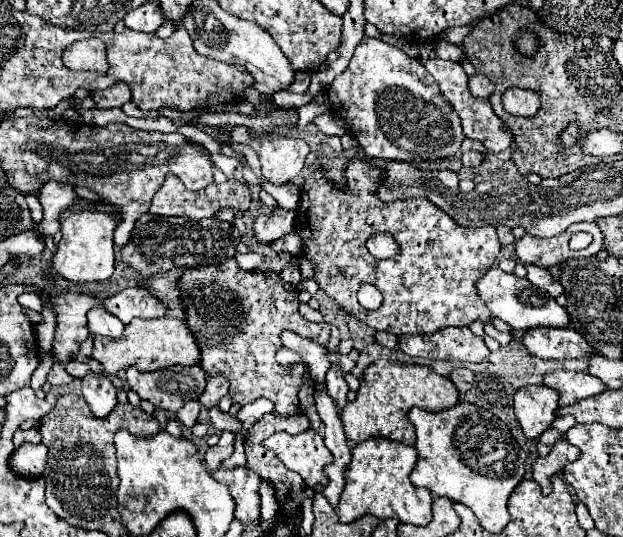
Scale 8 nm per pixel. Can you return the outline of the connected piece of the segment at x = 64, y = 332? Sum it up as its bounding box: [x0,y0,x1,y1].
[52,292,98,366]

